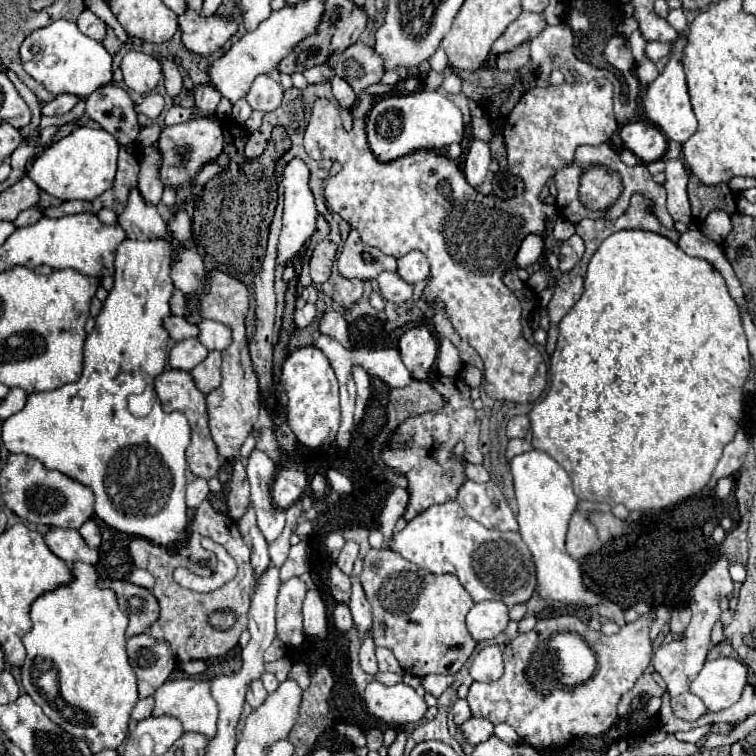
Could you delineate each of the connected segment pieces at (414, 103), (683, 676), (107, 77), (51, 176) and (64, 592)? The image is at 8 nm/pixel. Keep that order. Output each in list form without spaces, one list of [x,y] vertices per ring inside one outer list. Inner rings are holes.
[[[420,91],[378,101],[366,119],[366,135],[376,159],[388,163],[418,149],[444,149],[450,143],[460,143],[464,119],[454,101],[442,91]]]
[[[722,555],[702,575],[702,579],[696,583],[696,587],[692,591],[692,603],[690,603],[690,607],[692,607],[692,621],[690,621],[690,625],[686,629],[686,637],[684,639],[674,639],[674,641],[670,641],[666,645],[660,645],[654,651],[654,657],[652,657],[654,669],[664,679],[664,683],[668,687],[668,693],[670,693],[670,707],[672,707],[674,715],[680,717],[680,719],[696,721],[696,719],[700,719],[706,713],[704,703],[698,697],[694,697],[694,693],[690,693],[690,681],[700,673],[700,669],[702,669],[702,665],[706,661],[706,653],[712,647],[710,645],[710,631],[712,631],[712,625],[720,617],[718,597],[730,595],[732,589],[734,589],[734,585],[732,585],[732,579],[728,575],[728,559]]]
[[[60,19],[30,33],[20,47],[20,59],[26,73],[54,95],[72,93],[78,97],[88,97],[112,81],[112,55],[102,43],[86,37],[74,21]]]
[[[80,127],[72,135],[52,143],[40,157],[36,157],[28,177],[52,197],[62,201],[70,199],[84,199],[92,201],[102,195],[106,189],[112,187],[116,175],[116,159],[118,159],[118,143],[116,139],[104,129]]]
[[[72,563],[72,579],[66,585],[60,585],[52,591],[42,593],[30,609],[32,617],[32,631],[24,635],[24,647],[26,647],[26,661],[22,665],[22,687],[24,691],[42,707],[42,711],[54,721],[58,727],[62,727],[66,733],[80,737],[88,743],[92,753],[100,753],[106,749],[116,749],[128,733],[128,721],[134,705],[138,703],[138,691],[136,691],[136,675],[134,669],[128,663],[126,655],[126,627],[128,617],[120,611],[116,593],[112,589],[100,589],[96,567],[90,563]],[[54,669],[58,675],[58,695],[48,695],[40,685],[38,679]]]

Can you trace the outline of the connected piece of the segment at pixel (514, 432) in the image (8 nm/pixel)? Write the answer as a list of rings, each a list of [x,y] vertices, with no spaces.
[[[516,415],[508,421],[508,427],[506,427],[508,437],[524,437],[528,431],[530,431],[528,415]]]

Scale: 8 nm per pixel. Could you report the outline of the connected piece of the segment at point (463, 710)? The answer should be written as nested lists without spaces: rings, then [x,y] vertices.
[[[458,699],[452,705],[452,717],[454,717],[454,723],[456,725],[462,725],[470,717],[470,707],[468,707],[468,701],[466,699]]]

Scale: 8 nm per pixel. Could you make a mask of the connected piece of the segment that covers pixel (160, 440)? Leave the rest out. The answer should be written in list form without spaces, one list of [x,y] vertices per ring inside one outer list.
[[[178,205],[178,211],[174,213],[174,219],[166,225],[166,231],[172,237],[170,241],[156,237],[148,241],[124,239],[120,243],[114,263],[116,285],[104,301],[100,315],[96,317],[96,333],[90,333],[86,337],[82,377],[76,383],[68,383],[54,391],[30,393],[26,407],[4,421],[2,443],[10,453],[30,455],[44,463],[48,469],[56,469],[70,479],[90,487],[96,497],[96,515],[112,529],[126,535],[150,539],[156,545],[170,547],[184,539],[184,531],[188,525],[188,507],[184,501],[184,451],[190,443],[190,425],[184,413],[166,413],[160,403],[154,403],[152,411],[146,417],[134,417],[128,411],[128,395],[142,393],[146,385],[154,383],[154,377],[160,375],[166,365],[170,335],[166,333],[162,321],[172,315],[170,299],[174,285],[170,281],[170,265],[176,257],[176,249],[186,247],[188,241],[194,239],[192,219],[184,205]]]

